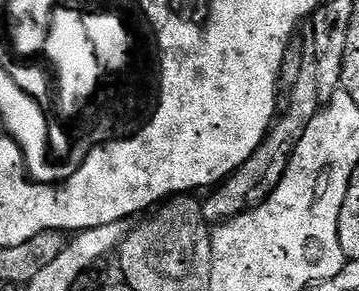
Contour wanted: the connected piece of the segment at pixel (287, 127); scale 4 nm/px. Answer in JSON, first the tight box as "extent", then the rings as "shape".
{"extent":[202,50,321,222],"shape":[[[310,50],[303,53],[301,75],[297,77],[297,86],[293,86],[286,104],[287,109],[284,112],[282,109],[281,115],[272,123],[271,131],[261,142],[261,146],[257,146],[254,154],[236,172],[232,172],[222,186],[216,187],[210,193],[212,196],[207,201],[205,199],[202,201],[203,216],[208,222],[222,222],[240,216],[242,212],[256,208],[264,200],[269,199],[273,190],[277,190],[289,166],[291,156],[295,152],[297,142],[301,142],[301,134],[305,134],[305,126],[309,126],[309,122],[317,115],[321,107],[315,54]]]}

